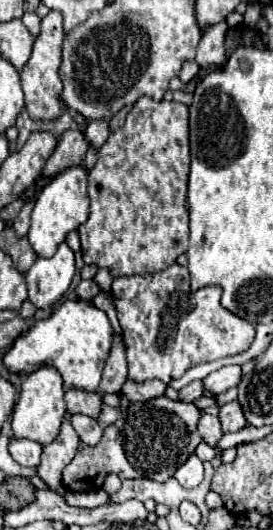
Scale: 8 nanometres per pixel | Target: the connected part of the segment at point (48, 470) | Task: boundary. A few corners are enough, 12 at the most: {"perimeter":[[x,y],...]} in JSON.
{"perimeter":[[69,415],[55,441],[43,447],[37,475],[51,491],[75,457],[79,435]]}

